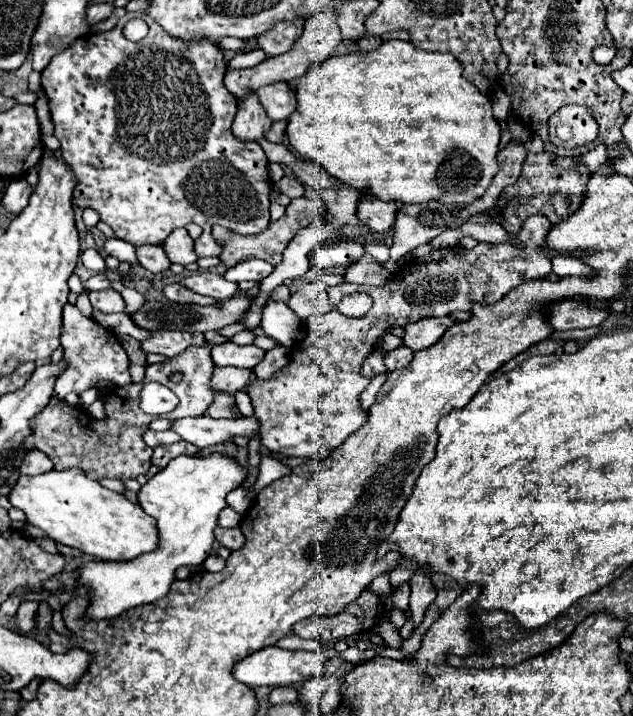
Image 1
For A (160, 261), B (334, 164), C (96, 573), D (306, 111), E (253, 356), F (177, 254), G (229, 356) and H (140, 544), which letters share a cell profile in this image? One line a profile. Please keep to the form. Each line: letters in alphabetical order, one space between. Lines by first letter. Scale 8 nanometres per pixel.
A
B D
C
E G
F
H

